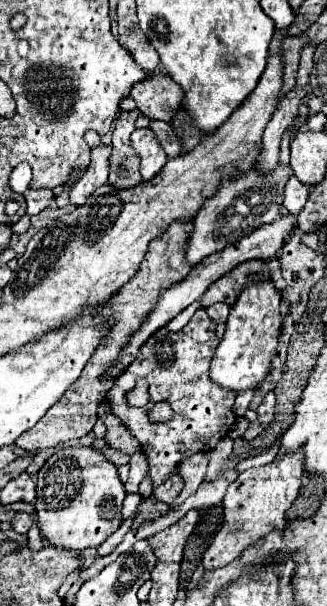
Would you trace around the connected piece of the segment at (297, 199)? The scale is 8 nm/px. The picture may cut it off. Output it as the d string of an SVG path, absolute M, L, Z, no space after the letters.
M290 176L288 184L286 184L286 196L284 196L284 208L288 208L288 212L292 216L298 216L298 212L304 208L306 200L308 200L308 186L302 184L296 176Z

